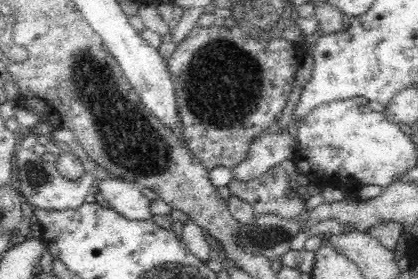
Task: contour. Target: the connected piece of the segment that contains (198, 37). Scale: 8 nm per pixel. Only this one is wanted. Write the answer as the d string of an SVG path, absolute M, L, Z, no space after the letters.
M195 26L183 41L175 45L167 67L175 86L179 118L183 122L181 138L205 169L227 167L232 170L247 157L255 139L271 128L277 115L285 109L295 73L304 56L304 49L291 41L267 39L265 33L246 26Z

